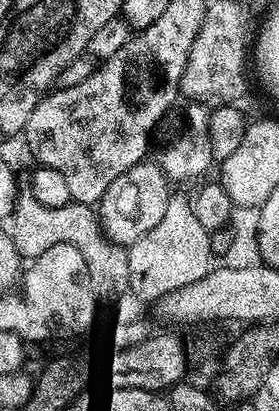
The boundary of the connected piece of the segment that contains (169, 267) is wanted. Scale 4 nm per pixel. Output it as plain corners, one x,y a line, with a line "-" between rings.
169,196
158,227
127,250
129,257
129,290
144,301
159,302
161,297
198,283
213,268
212,233
194,215
194,207
186,196

